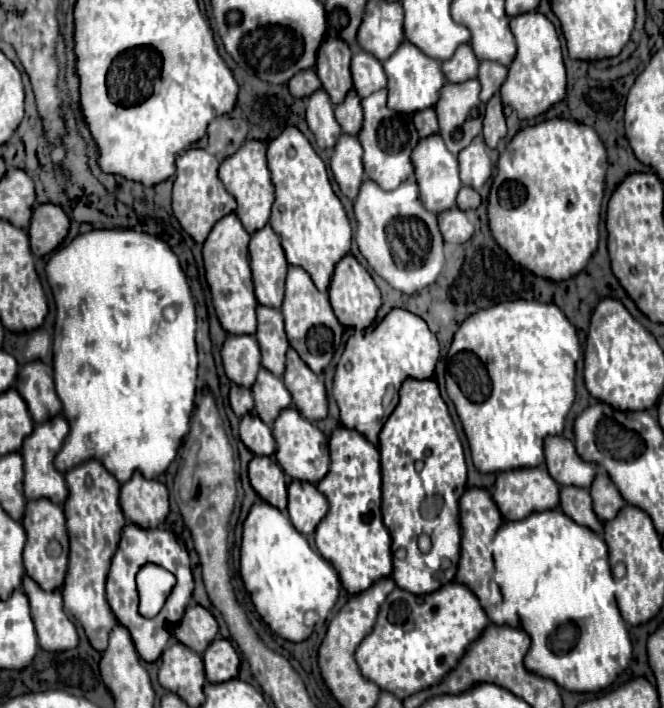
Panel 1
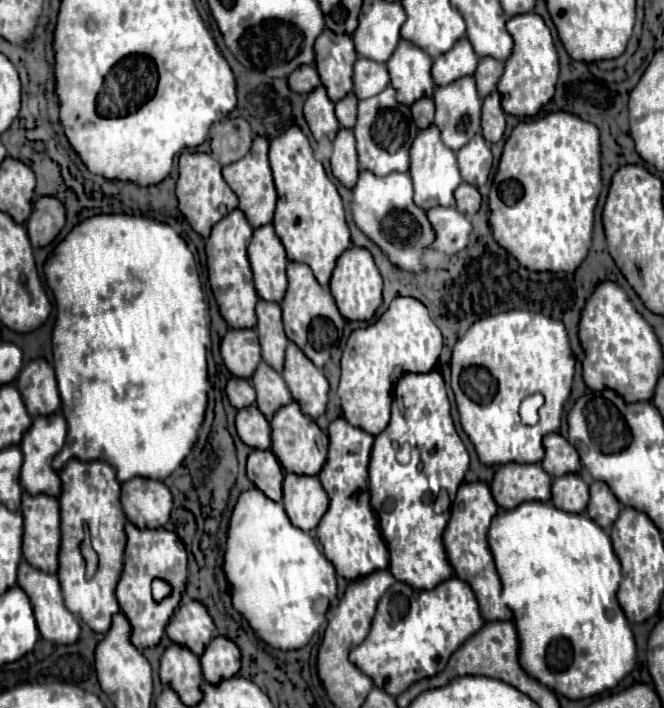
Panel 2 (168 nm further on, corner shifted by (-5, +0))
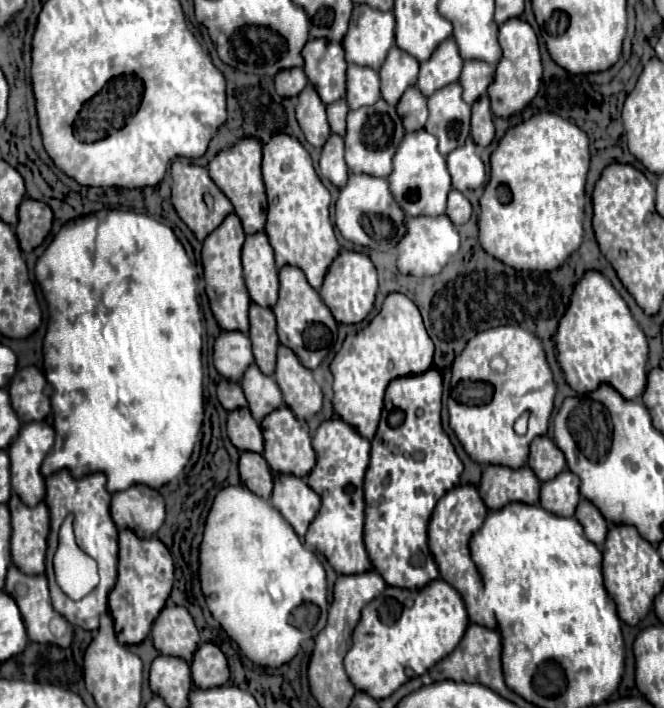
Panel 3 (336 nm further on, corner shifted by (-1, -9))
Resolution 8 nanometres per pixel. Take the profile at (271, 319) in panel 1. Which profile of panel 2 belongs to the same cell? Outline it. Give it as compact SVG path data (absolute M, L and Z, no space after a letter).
M259 300L257 304L257 334L263 350L263 360L273 366L273 370L281 372L283 370L283 360L285 360L285 348L289 344L283 322L281 322L281 306L275 302L265 302Z

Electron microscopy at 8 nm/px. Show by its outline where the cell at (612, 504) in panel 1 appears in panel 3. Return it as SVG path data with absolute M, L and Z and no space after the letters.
M581 499L581 503L577 505L577 511L575 511L575 519L585 527L585 535L591 543L597 543L597 547L601 547L605 543L609 525L591 501Z

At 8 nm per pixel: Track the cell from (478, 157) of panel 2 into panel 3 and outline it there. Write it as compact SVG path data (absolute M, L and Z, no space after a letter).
M471 139L447 155L447 169L457 191L477 189L485 183L485 165L475 153L475 143Z

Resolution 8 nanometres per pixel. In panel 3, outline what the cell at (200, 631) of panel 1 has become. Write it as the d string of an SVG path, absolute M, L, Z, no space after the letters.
M167 605L159 611L151 627L153 645L163 655L181 657L187 663L193 659L199 643L199 631L193 623L193 617L185 607Z

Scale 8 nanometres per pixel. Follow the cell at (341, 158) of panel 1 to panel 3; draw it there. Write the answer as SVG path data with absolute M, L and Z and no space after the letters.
M333 133L327 139L327 143L323 145L323 151L321 151L319 169L335 187L343 187L347 183L349 173L347 173L347 165L343 159L343 137Z

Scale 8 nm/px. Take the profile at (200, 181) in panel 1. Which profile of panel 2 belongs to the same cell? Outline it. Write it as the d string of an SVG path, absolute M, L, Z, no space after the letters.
M183 152L179 156L179 180L177 180L179 210L191 228L203 238L209 236L211 228L229 212L237 208L237 196L221 176L221 164L205 152Z

